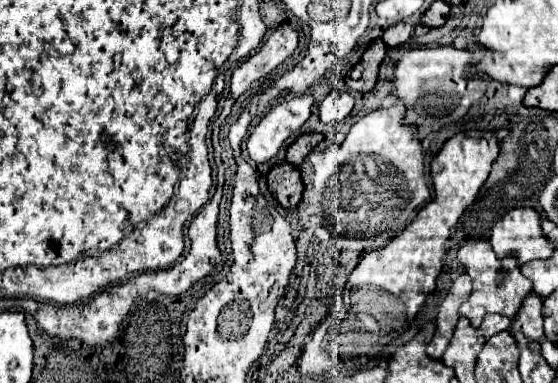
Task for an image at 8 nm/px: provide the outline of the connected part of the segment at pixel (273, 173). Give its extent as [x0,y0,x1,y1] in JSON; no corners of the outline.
[267,161,305,209]

